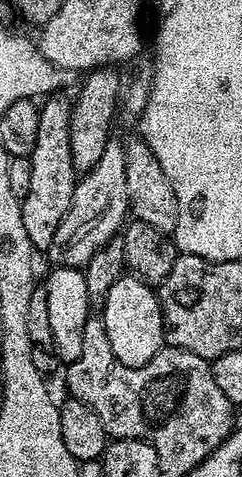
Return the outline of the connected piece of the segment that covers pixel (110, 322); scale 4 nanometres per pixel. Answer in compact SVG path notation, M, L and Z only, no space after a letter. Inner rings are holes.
M123 274L122 278L116 281L116 285L108 289L108 297L101 311L100 318L106 326L108 345L112 345L112 353L116 353L116 357L124 365L143 367L162 350L166 330L162 324L162 307L151 284L145 283L136 275Z

